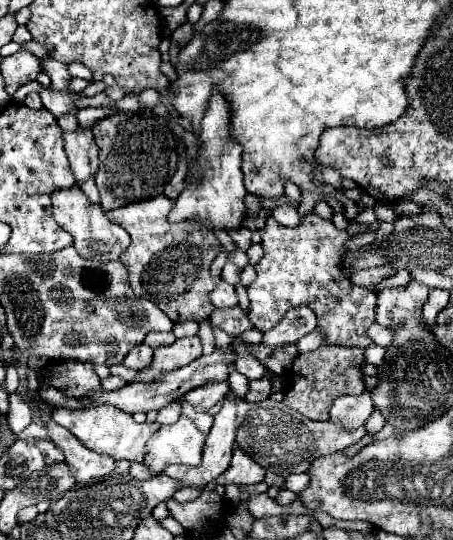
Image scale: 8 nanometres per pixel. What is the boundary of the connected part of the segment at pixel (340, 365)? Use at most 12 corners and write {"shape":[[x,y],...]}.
{"shape":[[362,348],[300,354],[284,404],[328,420],[332,400],[362,394]]}

